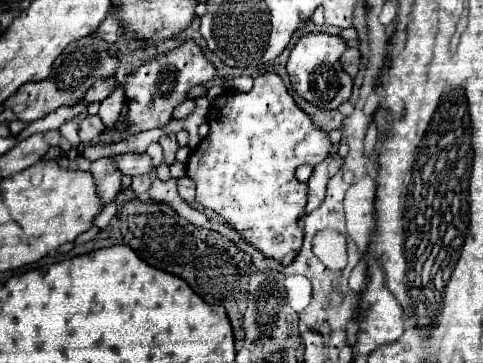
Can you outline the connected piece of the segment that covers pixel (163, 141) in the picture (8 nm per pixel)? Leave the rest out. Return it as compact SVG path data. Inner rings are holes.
M174 134L162 136L162 138L158 140L158 144L160 144L160 146L162 146L162 150L164 150L164 162L166 162L168 166L172 166L174 156L176 156L176 152L178 152L178 142L176 142L176 136L174 136Z

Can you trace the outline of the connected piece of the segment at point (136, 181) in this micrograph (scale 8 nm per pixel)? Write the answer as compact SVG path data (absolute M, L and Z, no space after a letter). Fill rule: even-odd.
M136 176L136 178L132 178L132 184L130 184L130 188L134 190L136 196L144 196L150 190L150 186L152 186L150 176Z

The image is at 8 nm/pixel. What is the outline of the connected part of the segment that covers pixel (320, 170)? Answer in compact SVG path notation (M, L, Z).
M332 146L326 160L314 168L314 174L308 182L308 204L306 204L306 210L304 210L306 214L316 210L324 202L326 184L328 184L328 164L330 164L331 156L336 154L337 151L338 147Z

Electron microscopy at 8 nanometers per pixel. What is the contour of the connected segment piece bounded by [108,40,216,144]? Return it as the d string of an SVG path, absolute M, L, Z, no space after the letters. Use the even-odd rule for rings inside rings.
M192 40L184 42L180 48L168 52L168 54L162 54L162 56L150 60L148 64L140 66L132 76L126 78L126 98L128 98L128 114L124 118L126 130L120 138L112 136L108 142L114 144L114 142L128 140L130 136L144 132L144 130L164 128L168 124L168 120L172 118L172 110L186 100L186 92L192 86L208 82L214 76L216 76L214 66L204 58L200 46Z

